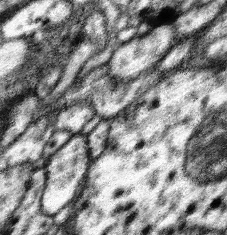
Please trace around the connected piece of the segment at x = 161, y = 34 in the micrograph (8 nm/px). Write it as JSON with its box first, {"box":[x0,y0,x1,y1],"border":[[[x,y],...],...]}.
{"box":[105,24,174,83],"border":[[[173,24],[154,26],[144,36],[137,36],[115,49],[111,60],[105,65],[106,70],[109,77],[117,83],[134,80],[160,63],[174,45]]]}

